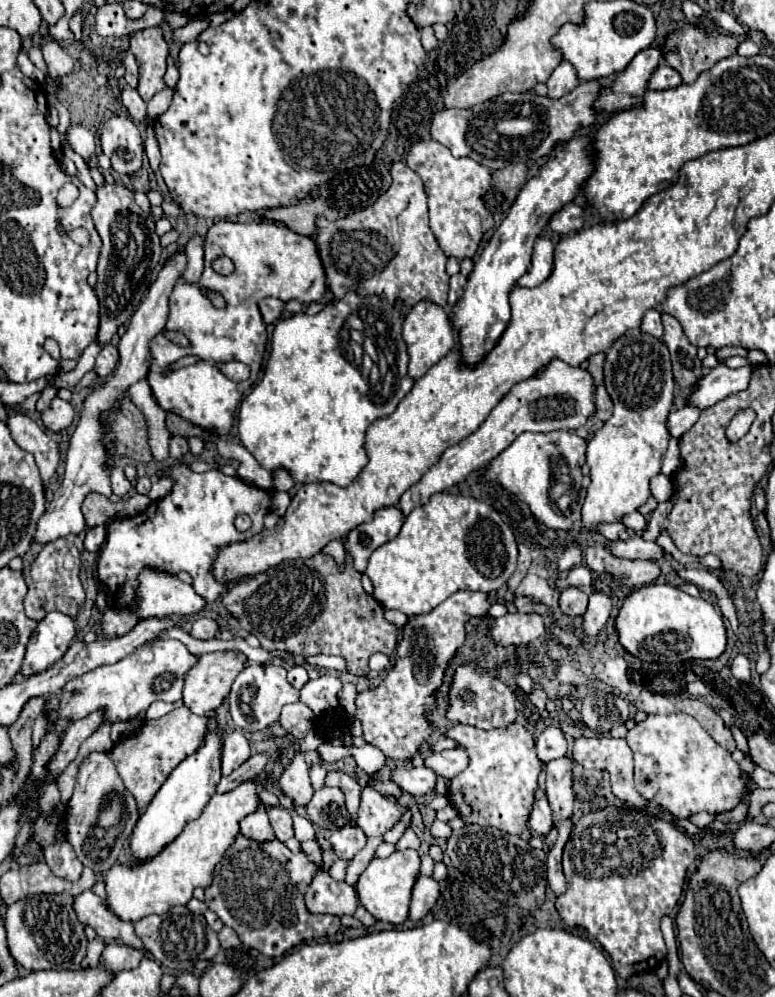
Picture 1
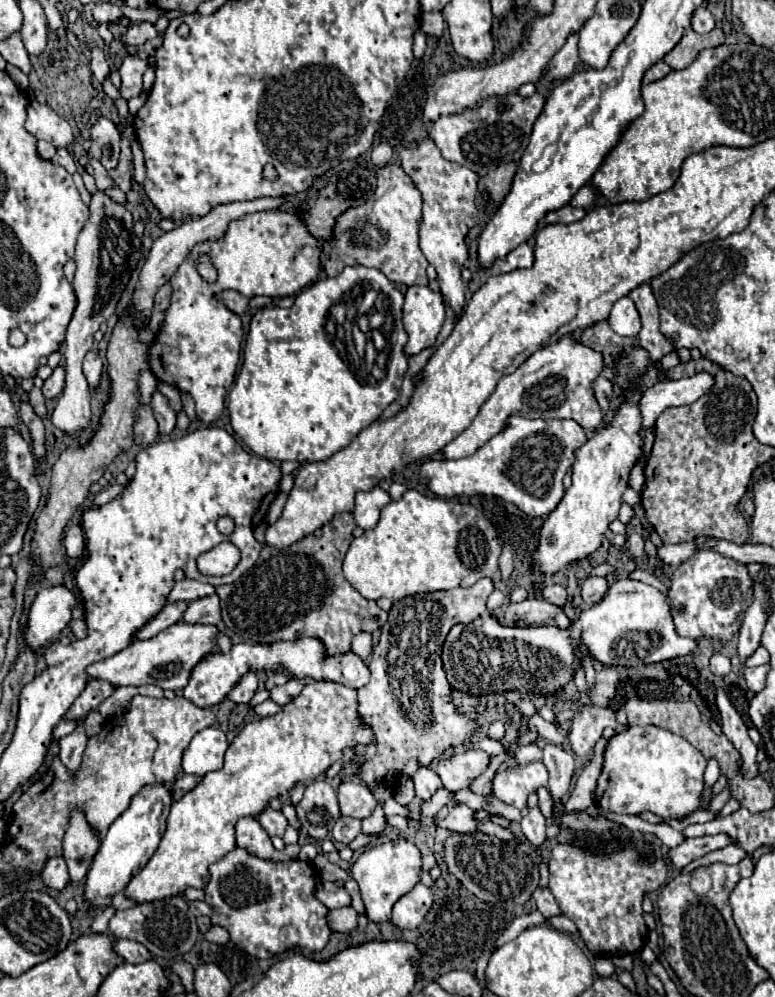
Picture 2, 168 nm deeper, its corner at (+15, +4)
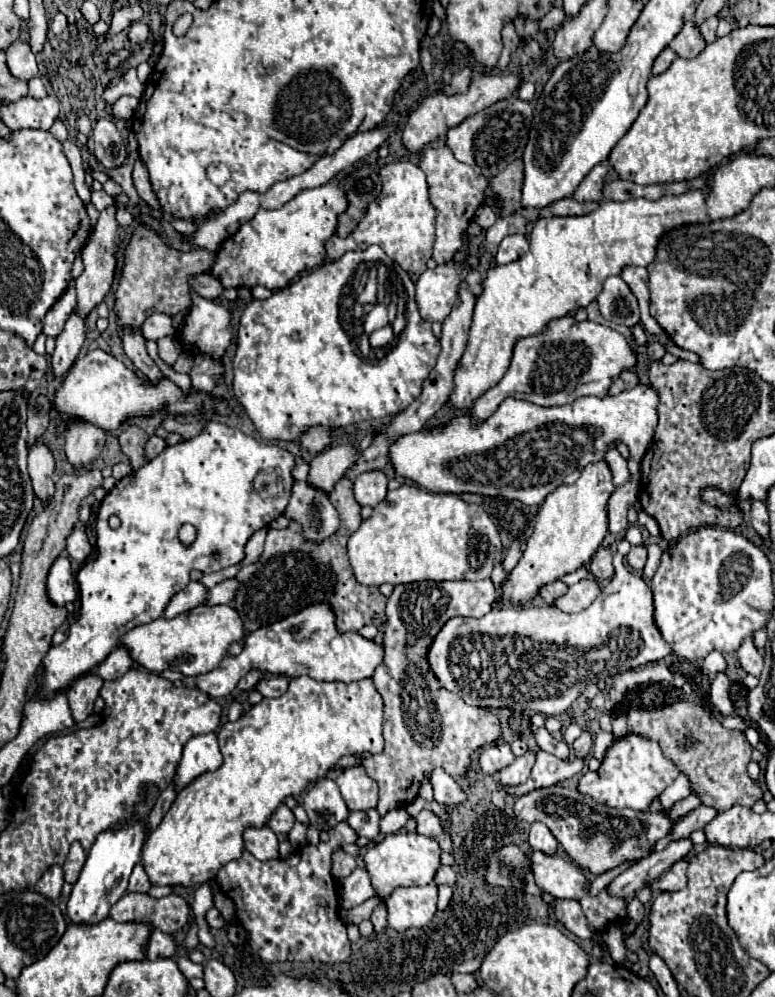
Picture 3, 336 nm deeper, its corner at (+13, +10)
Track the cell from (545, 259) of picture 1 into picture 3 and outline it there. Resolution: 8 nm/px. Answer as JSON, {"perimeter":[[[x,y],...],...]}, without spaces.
{"perimeter":[[[508,235],[502,239],[498,253],[496,253],[496,263],[506,265],[516,259],[520,259],[528,251],[528,239],[524,235]]]}

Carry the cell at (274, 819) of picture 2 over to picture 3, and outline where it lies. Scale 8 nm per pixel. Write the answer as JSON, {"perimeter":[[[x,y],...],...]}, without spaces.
{"perimeter":[[[280,805],[278,811],[272,815],[272,819],[268,821],[268,827],[270,827],[274,833],[288,833],[294,823],[296,823],[294,813],[292,813],[286,805]]]}

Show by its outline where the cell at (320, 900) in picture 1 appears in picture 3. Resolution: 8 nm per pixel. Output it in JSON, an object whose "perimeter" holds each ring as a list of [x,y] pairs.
{"perimeter":[[[356,867],[346,879],[340,881],[342,883],[342,907],[344,909],[352,909],[360,903],[364,903],[366,899],[374,897],[374,887],[370,885],[370,875],[366,873],[366,869]]]}

